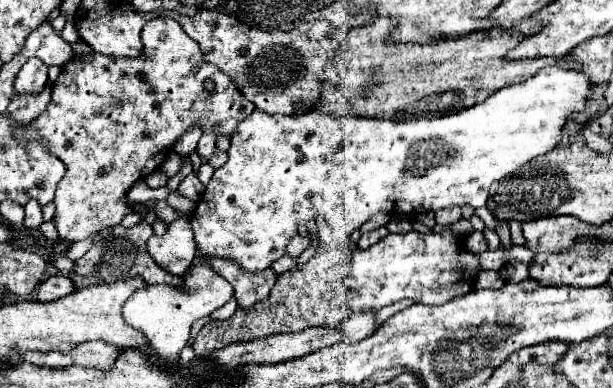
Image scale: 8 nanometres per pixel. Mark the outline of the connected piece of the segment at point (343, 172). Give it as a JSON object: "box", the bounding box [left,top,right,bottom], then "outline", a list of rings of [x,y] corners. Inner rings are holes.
{"box":[123,67,589,365],"outline":[[[545,67],[525,83],[507,85],[495,91],[483,103],[431,121],[391,123],[355,115],[333,117],[319,111],[285,117],[257,109],[231,137],[227,163],[213,173],[189,219],[195,231],[199,263],[191,265],[189,271],[181,275],[181,285],[151,285],[137,289],[123,305],[123,319],[127,325],[143,333],[149,355],[161,365],[169,365],[187,345],[191,325],[201,317],[209,317],[233,297],[231,285],[215,273],[211,257],[227,259],[251,273],[259,273],[285,255],[289,241],[299,235],[301,225],[317,221],[319,215],[333,231],[337,231],[337,241],[347,245],[351,233],[381,211],[395,209],[395,215],[413,213],[415,217],[423,211],[437,211],[453,205],[471,205],[475,209],[485,207],[491,183],[515,173],[533,157],[551,151],[561,139],[561,127],[567,117],[575,111],[583,111],[587,95],[589,79],[583,73]],[[431,145],[443,145],[449,155],[441,161],[431,161]]]}

